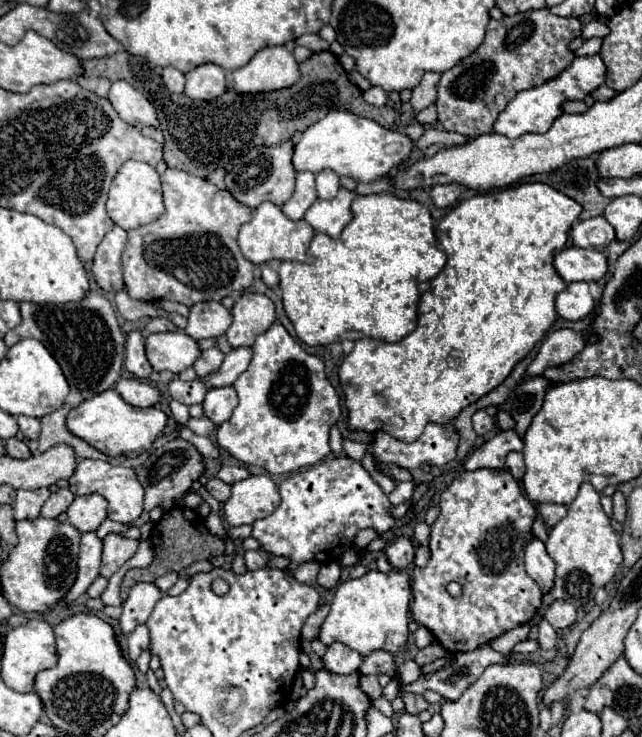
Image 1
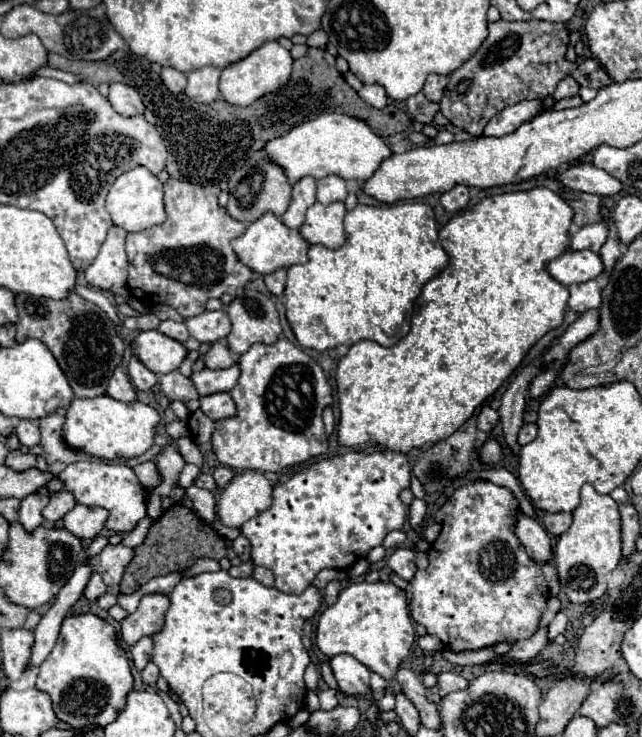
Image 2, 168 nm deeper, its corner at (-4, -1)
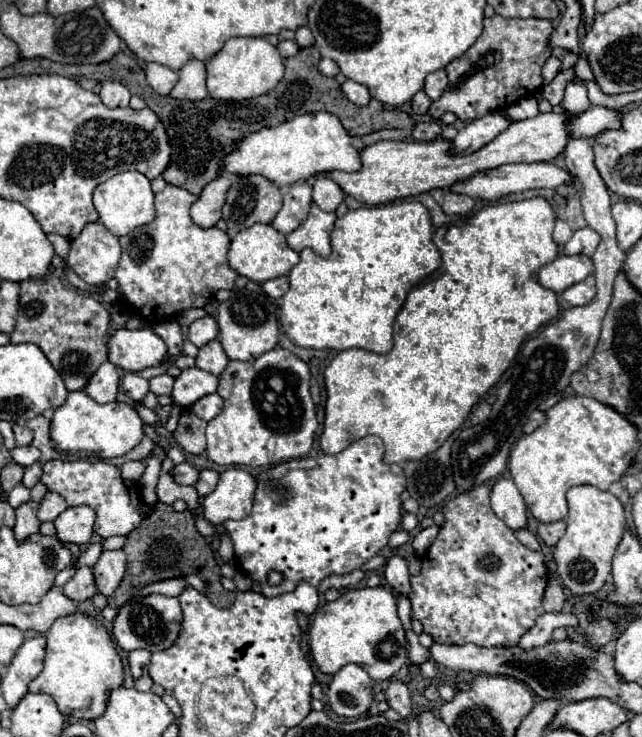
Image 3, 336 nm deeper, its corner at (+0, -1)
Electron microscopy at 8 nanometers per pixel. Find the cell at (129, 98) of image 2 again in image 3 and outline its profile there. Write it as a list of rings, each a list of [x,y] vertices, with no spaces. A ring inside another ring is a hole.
[[[106,80],[106,82],[102,82],[100,98],[108,108],[124,108],[130,102],[130,90],[126,86],[122,86],[120,82]]]

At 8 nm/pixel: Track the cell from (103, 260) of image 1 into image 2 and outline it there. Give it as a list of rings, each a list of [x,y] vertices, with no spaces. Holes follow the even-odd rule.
[[[112,226],[108,230],[106,242],[100,248],[100,254],[84,272],[88,284],[112,294],[128,294],[128,256],[124,250],[124,242],[124,228]]]

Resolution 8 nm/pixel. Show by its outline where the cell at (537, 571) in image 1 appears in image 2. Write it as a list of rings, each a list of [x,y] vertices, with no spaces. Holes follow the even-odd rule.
[[[520,516],[516,526],[516,536],[520,538],[520,542],[524,544],[528,556],[532,556],[532,560],[538,566],[544,566],[552,560],[552,542],[548,532],[544,532],[544,526],[528,516]]]

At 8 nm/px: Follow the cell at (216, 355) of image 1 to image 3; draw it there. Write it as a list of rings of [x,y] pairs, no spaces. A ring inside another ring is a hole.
[[[212,340],[212,342],[208,342],[206,346],[202,346],[198,350],[196,366],[200,370],[206,370],[214,376],[220,376],[220,372],[226,368],[226,364],[228,364],[228,356],[224,354],[222,344],[218,340]]]

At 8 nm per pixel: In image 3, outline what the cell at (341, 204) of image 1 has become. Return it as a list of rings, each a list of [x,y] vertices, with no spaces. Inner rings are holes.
[[[312,204],[308,218],[286,236],[288,246],[296,252],[302,248],[312,248],[318,256],[328,256],[330,250],[330,232],[334,228],[336,214],[324,212],[316,204]]]

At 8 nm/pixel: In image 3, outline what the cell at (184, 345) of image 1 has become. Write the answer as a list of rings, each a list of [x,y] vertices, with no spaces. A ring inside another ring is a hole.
[[[118,328],[106,340],[108,360],[126,372],[138,372],[158,366],[166,358],[166,344],[150,328],[126,330]]]

